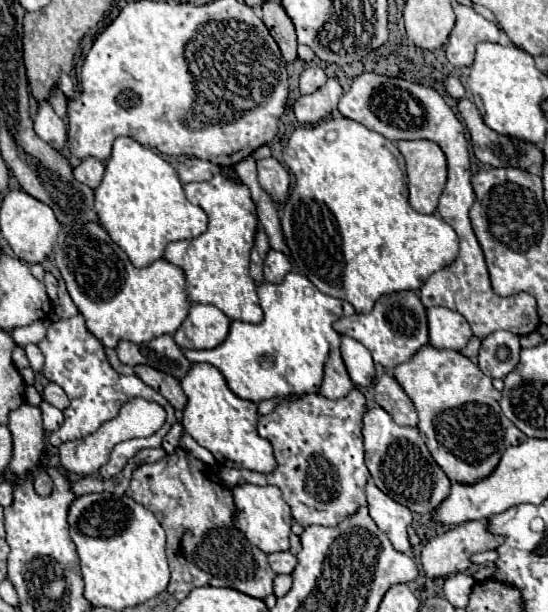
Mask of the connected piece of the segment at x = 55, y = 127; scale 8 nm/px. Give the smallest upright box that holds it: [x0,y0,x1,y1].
[34,100,66,150]

